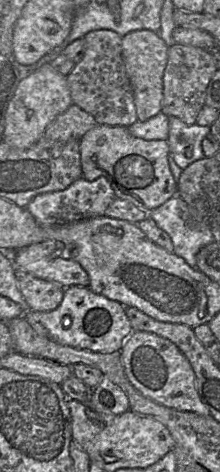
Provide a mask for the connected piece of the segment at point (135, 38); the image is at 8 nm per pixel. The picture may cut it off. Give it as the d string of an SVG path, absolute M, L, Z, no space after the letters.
M134 30L122 37L122 56L132 87L138 121L146 121L161 112L163 73L167 63L168 46L158 32Z

